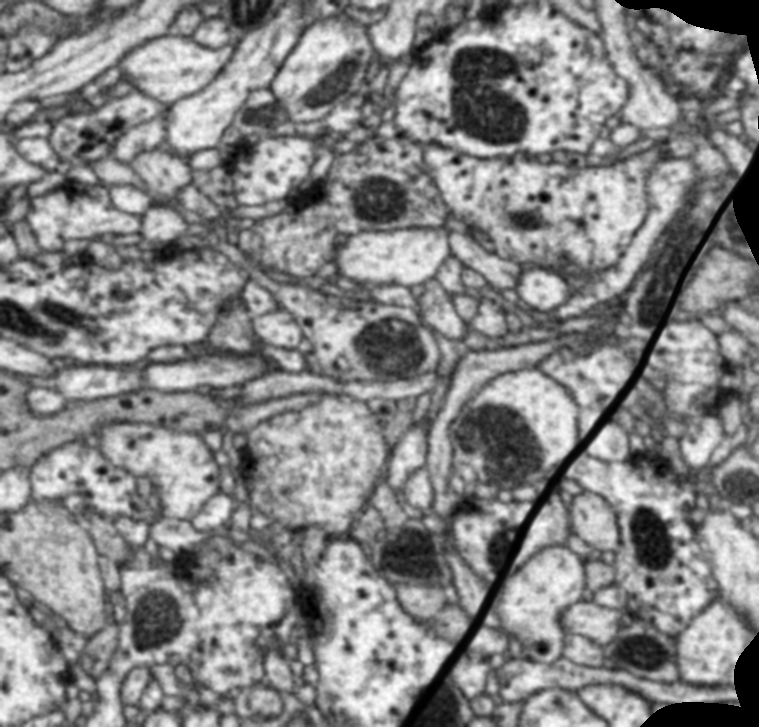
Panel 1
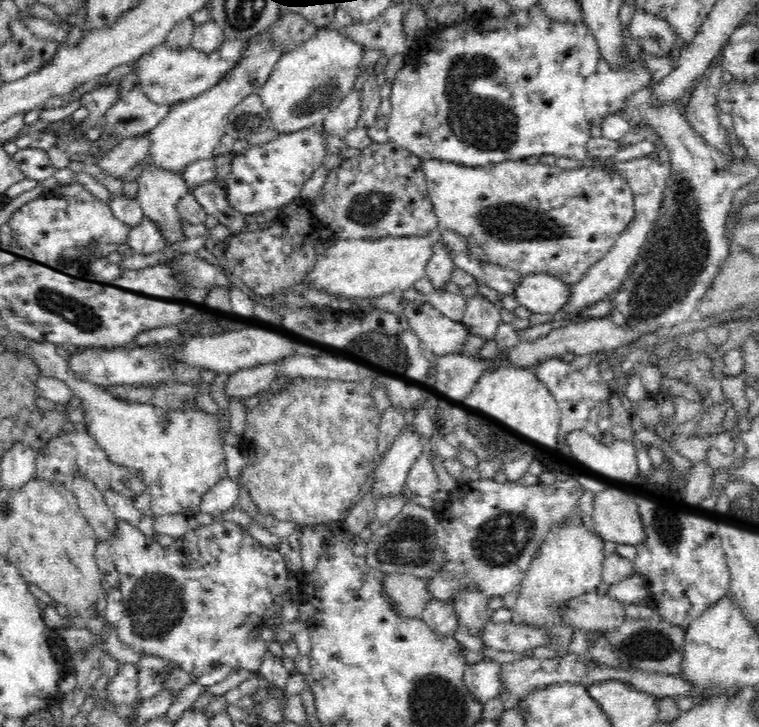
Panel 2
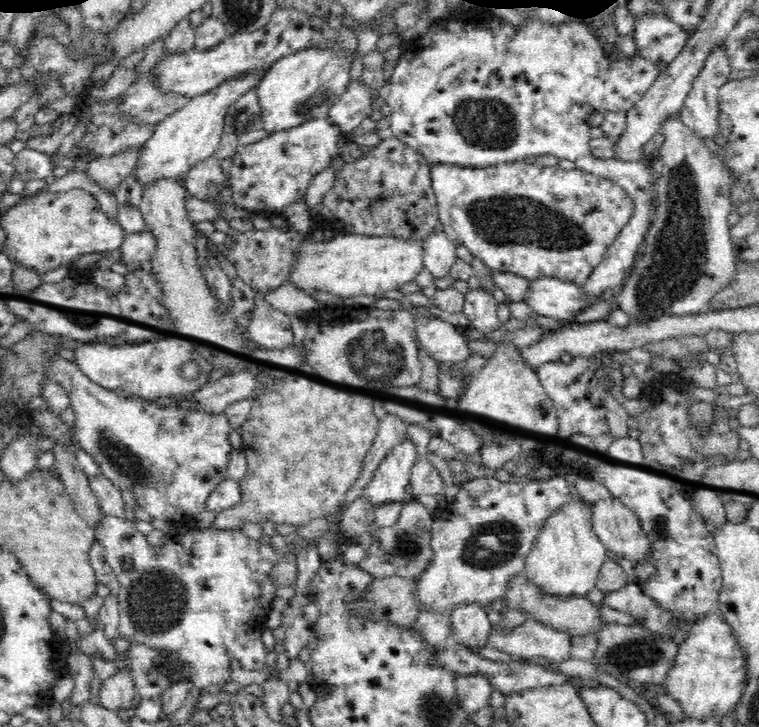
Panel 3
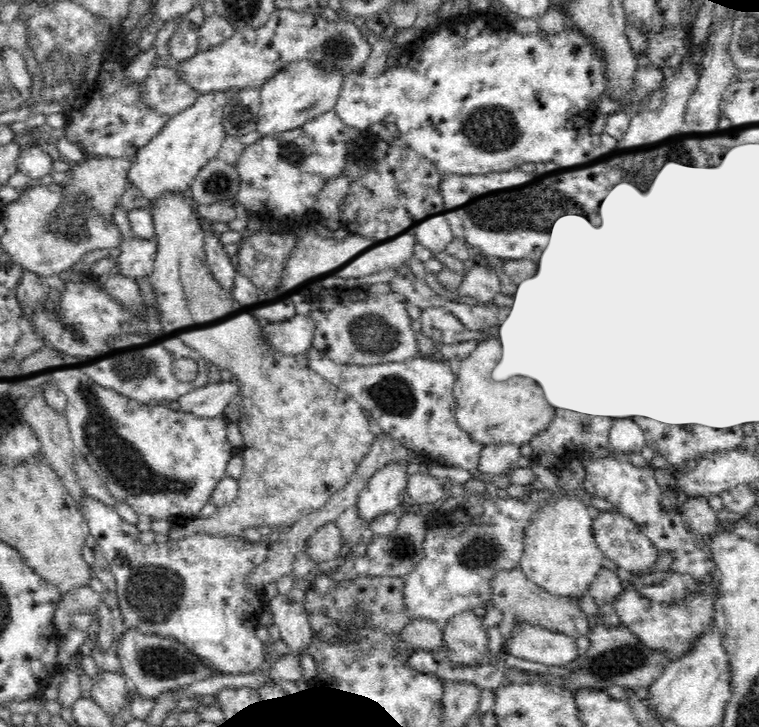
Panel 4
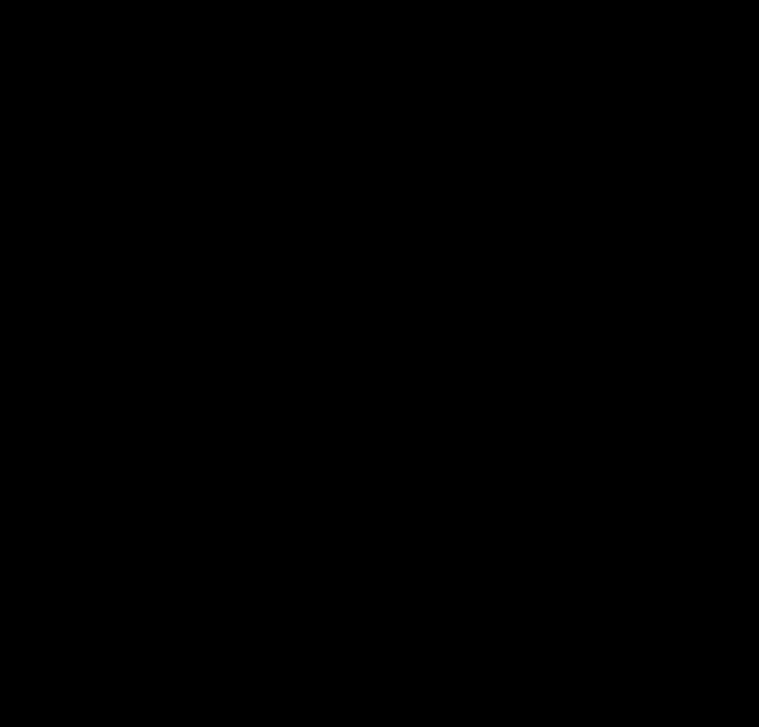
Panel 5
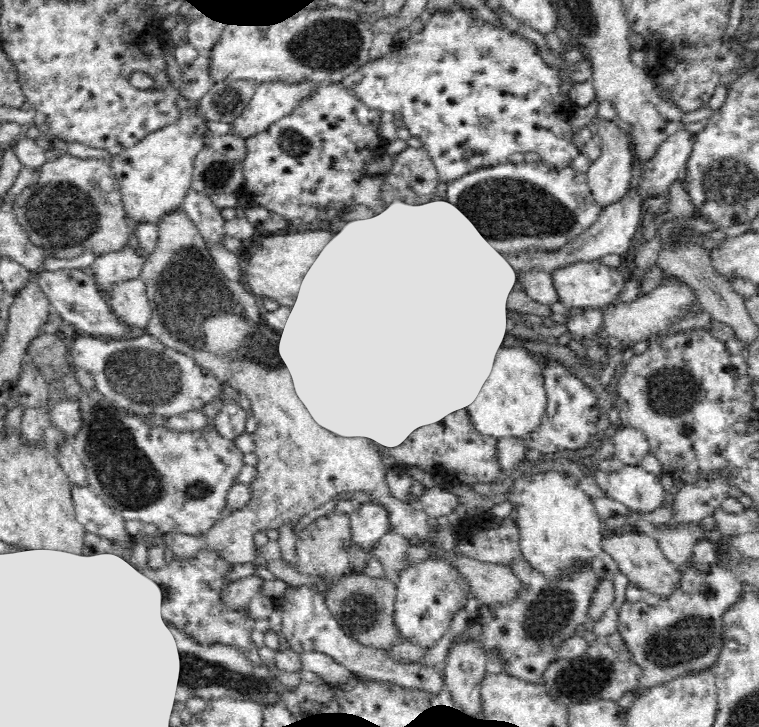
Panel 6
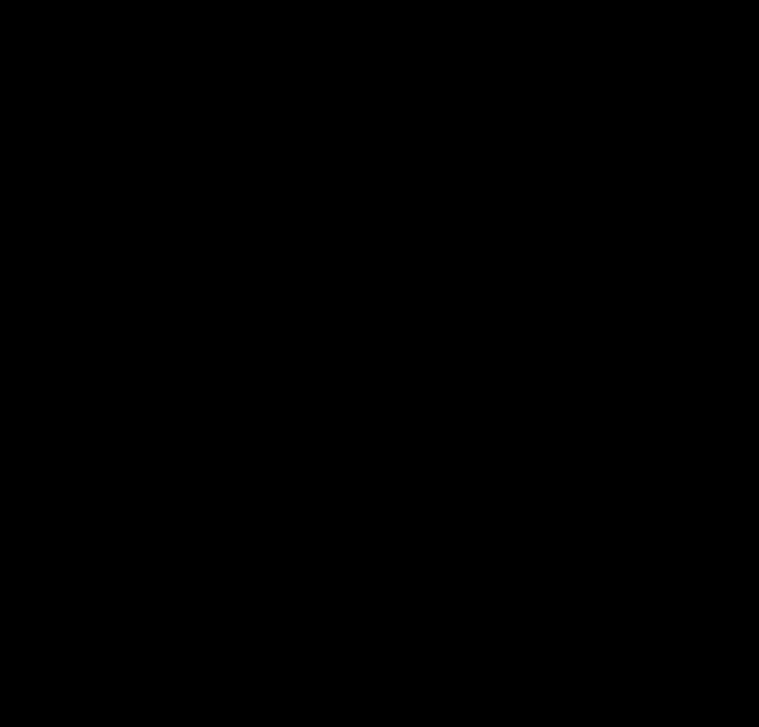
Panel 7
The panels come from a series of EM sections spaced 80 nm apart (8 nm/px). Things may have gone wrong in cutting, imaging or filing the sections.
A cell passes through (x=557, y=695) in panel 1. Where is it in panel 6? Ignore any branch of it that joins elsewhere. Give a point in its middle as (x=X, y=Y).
(x=521, y=716)

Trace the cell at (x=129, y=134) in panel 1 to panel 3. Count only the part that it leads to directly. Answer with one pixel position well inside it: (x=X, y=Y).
(x=109, y=172)

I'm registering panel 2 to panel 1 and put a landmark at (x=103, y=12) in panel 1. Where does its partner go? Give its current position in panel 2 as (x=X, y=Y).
(x=99, y=19)

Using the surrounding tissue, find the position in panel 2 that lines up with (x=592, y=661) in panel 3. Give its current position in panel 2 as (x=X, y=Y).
(x=596, y=655)

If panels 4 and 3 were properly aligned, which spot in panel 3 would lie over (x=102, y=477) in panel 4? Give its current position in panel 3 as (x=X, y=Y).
(x=106, y=479)

